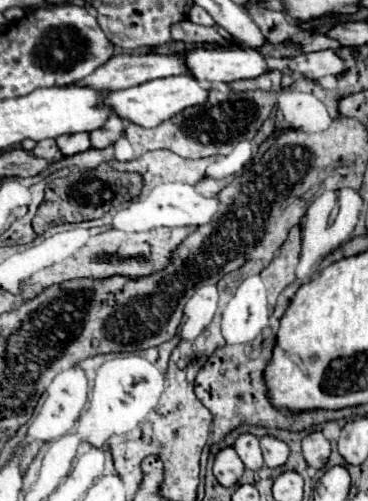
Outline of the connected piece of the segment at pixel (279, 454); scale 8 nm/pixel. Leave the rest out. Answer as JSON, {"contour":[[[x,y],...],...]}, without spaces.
{"contour":[[[269,435],[261,437],[261,449],[263,449],[265,465],[269,469],[275,469],[275,467],[285,465],[285,461],[289,457],[289,447],[283,441],[279,441],[275,437],[269,437]]]}

